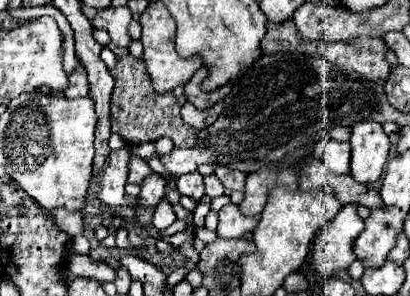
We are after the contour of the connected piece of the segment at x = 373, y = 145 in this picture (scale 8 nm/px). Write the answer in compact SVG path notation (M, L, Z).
M374 121L354 125L350 145L352 145L350 175L354 177L354 181L364 185L376 183L384 171L390 151L390 141L382 131L382 125Z

